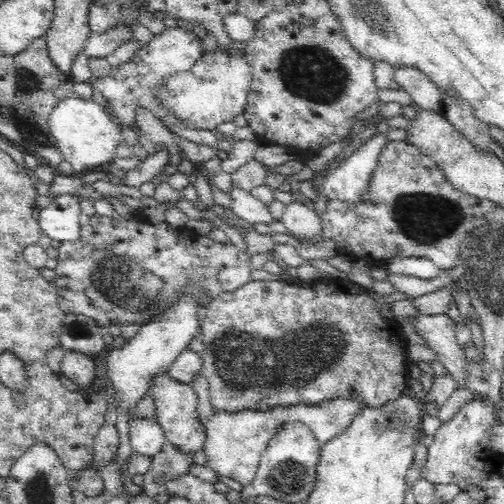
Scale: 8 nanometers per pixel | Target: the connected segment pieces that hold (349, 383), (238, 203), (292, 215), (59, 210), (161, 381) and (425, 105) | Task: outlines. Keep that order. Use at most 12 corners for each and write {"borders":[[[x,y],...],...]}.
{"borders":[[[354,281],[247,282],[202,310],[215,412],[405,396]],[[232,189],[231,210],[251,223],[276,222],[268,206],[251,193]],[[285,205],[280,220],[292,235],[320,232],[316,208]],[[109,171],[78,178],[78,190],[40,210],[39,228],[50,240],[74,242],[84,218],[86,188]],[[167,371],[146,378],[165,440],[200,451],[205,431],[189,383]],[[394,66],[394,80],[422,110],[439,112],[440,89],[424,70]]]}

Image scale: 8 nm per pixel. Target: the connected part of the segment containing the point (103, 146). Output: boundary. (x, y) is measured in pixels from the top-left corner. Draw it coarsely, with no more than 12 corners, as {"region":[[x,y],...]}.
{"region":[[67,95],[47,125],[75,172],[111,161],[122,140],[92,99]]}

